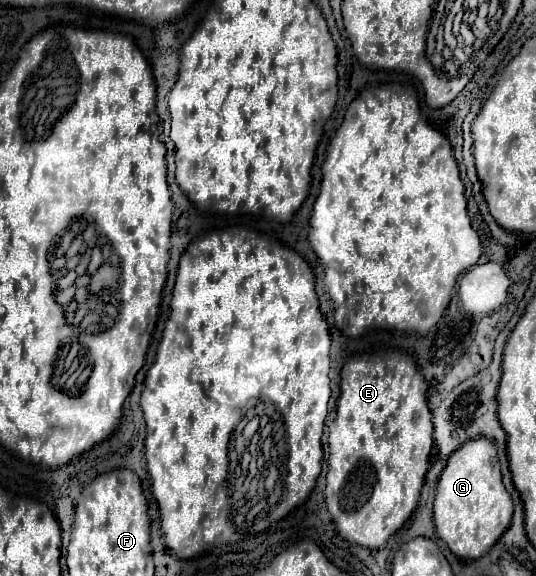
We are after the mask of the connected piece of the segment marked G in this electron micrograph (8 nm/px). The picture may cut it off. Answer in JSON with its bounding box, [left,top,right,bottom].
[434,438,512,560]

